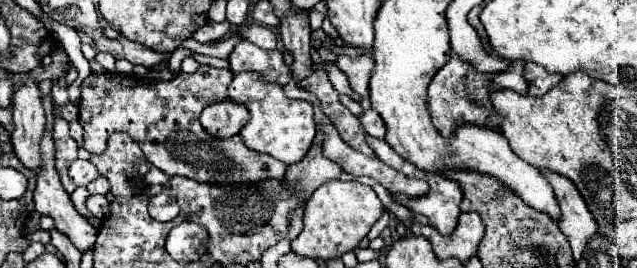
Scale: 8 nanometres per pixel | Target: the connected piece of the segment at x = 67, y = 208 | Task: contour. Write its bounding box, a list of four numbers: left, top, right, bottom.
[34,132,98,252]

